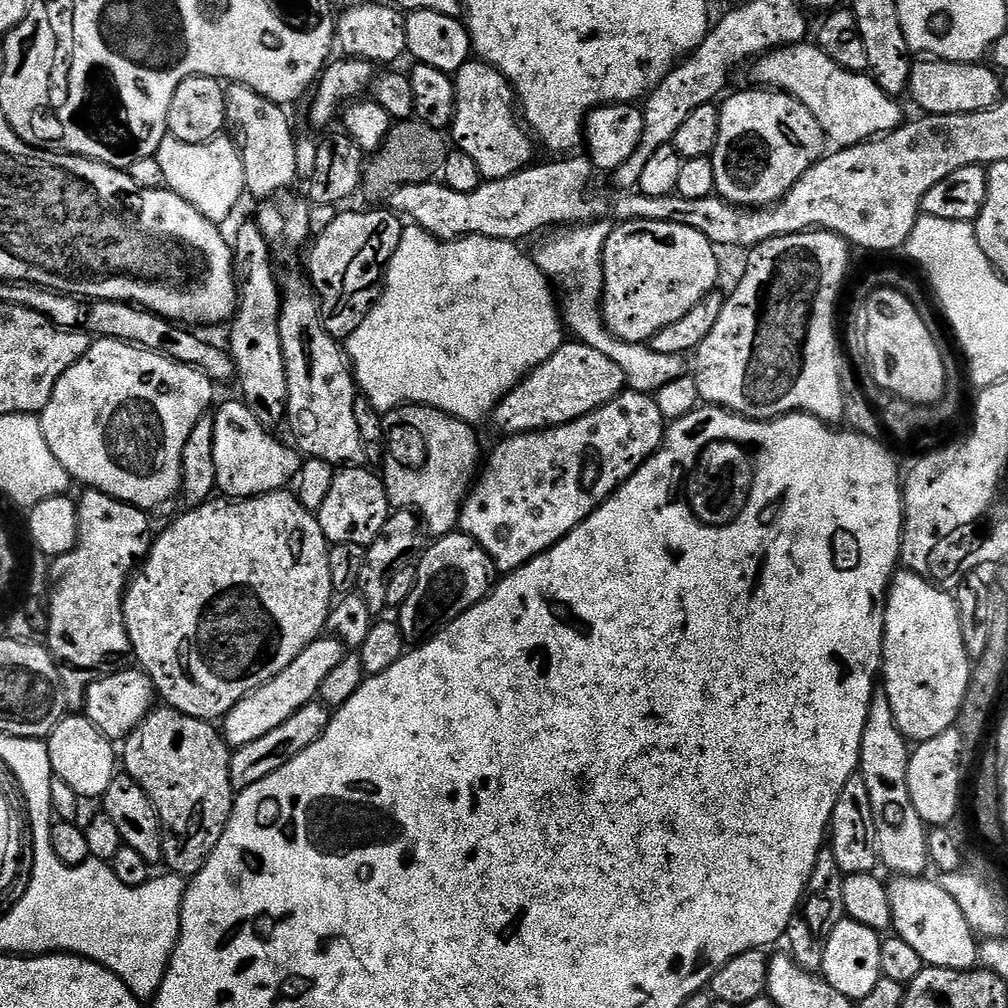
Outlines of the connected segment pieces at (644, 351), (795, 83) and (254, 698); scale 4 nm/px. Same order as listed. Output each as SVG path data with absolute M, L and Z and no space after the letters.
M592 222L587 226L569 227L567 230L561 231L564 232L561 236L556 236L553 240L546 241L537 252L534 252L534 259L538 267L543 270L545 276L554 278L554 284L557 289L568 288L568 308L566 304L567 331L571 335L573 332L576 335L573 337L579 343L594 346L594 350L600 351L601 354L606 354L606 358L610 358L610 362L617 364L618 370L622 370L624 375L625 385L631 391L654 394L654 398L658 402L658 410L662 410L665 421L677 420L686 414L690 414L701 403L695 375L688 374L688 376L684 376L685 357L675 356L674 354L658 354L647 343L631 344L625 340L620 340L604 325L604 318L600 311L602 308L601 300L604 295L604 243L608 237L609 229L607 227L603 228L602 225L603 223L600 222Z
M801 42L775 48L773 52L765 52L753 64L756 65L752 68L752 76L760 83L757 85L785 92L802 102L802 106L818 118L818 126L822 126L825 137L831 143L833 140L837 149L852 148L884 136L905 123L906 115L900 109L901 101L897 97L885 94L871 76L838 66L838 62L815 43Z
M318 638L286 670L279 672L270 682L266 682L255 692L244 696L222 717L222 735L224 741L233 749L246 746L246 742L254 742L257 738L262 738L270 734L270 730L278 730L286 718L290 718L302 706L306 706L312 700L317 699L322 686L322 678L342 662L346 655L346 649L339 640L331 638Z

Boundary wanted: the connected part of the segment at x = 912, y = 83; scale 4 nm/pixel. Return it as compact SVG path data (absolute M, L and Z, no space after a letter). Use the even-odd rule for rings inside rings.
M920 58L913 63L908 79L907 95L921 109L921 113L930 116L946 114L974 114L990 110L1001 99L1000 80L997 69L984 62L974 64L955 64L949 60Z

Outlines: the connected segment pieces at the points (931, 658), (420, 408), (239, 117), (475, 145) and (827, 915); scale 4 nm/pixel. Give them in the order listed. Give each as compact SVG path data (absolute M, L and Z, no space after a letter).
M907 570L897 571L892 578L892 587L888 590L888 602L884 606L884 659L882 661L882 690L888 696L890 708L894 710L894 722L898 722L898 730L902 730L902 734L910 742L919 742L929 740L930 738L938 738L938 734L942 734L942 730L953 727L959 721L960 711L962 710L962 702L966 698L966 690L968 683L972 677L974 664L970 659L966 646L962 642L962 626L960 625L960 615L958 614L958 606L956 605L955 595L951 591L945 590L943 587L937 586L923 580L918 574Z
M405 404L399 408L393 408L391 412L383 413L384 418L384 459L382 461L382 479L384 489L388 495L388 503L396 510L411 510L420 517L427 535L432 538L449 536L451 532L457 531L460 522L460 507L464 504L464 498L468 495L474 481L478 476L478 469L482 464L482 452L480 456L480 440L476 437L476 432L471 423L467 420L459 420L456 416L446 414L437 408L427 408L425 404Z
M229 83L224 97L226 132L240 151L247 195L253 196L256 202L268 202L287 193L284 191L295 182L296 171L300 168L300 160L296 157L296 136L284 113L287 111L272 100L265 100L245 84Z
M479 58L466 61L454 73L454 79L456 116L450 129L451 143L459 151L470 154L470 159L478 165L485 181L510 178L529 167L534 160L534 140L518 119L518 112L514 107L514 89L508 79L498 69L490 67Z
M825 846L820 849L818 858L815 860L814 870L803 888L802 898L796 912L791 916L786 933L786 941L790 949L789 955L796 964L802 966L808 972L819 973L822 970L822 958L825 956L826 942L833 933L834 926L845 919L844 907L842 906L842 882L844 873L838 866L831 847Z

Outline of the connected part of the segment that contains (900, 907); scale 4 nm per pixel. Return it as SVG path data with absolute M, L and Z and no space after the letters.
M896 876L887 881L890 910L892 911L892 928L895 935L903 938L909 946L914 946L914 950L918 950L918 954L924 959L925 965L950 970L968 970L977 967L980 958L978 936L967 924L966 917L958 908L957 902L950 898L946 890L935 879L928 879L918 876Z

